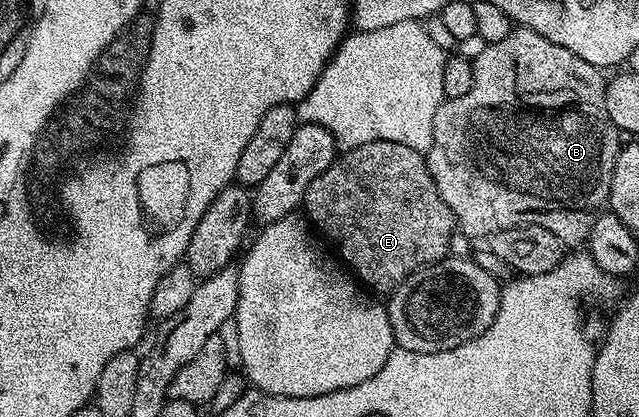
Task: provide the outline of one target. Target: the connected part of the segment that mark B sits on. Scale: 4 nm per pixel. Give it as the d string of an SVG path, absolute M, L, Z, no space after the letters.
M514 27L503 42L485 44L481 51L472 57L473 69L475 70L475 82L463 98L445 100L439 106L433 123L433 141L431 150L427 154L429 161L429 173L439 190L439 198L447 202L451 210L456 227L470 238L488 238L499 230L511 230L524 224L543 226L543 230L551 230L555 238L559 238L566 246L581 246L586 243L591 234L591 226L601 217L601 213L609 207L609 195L611 194L611 174L615 170L615 158L621 152L623 136L611 122L611 114L607 114L607 98L605 97L605 86L607 83L602 69L595 67L591 62L583 62L579 54L571 54L563 46L555 46L543 34L535 34L535 30Z

